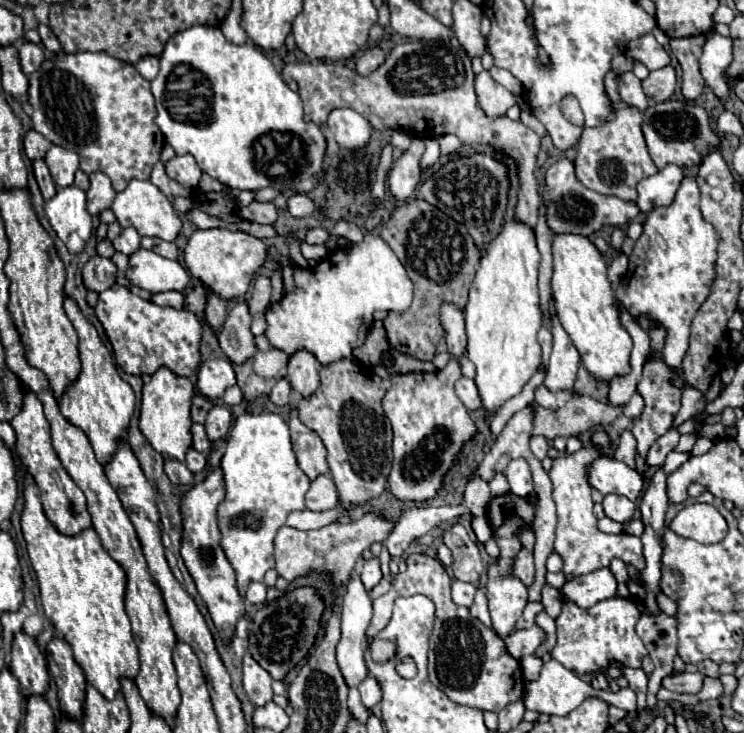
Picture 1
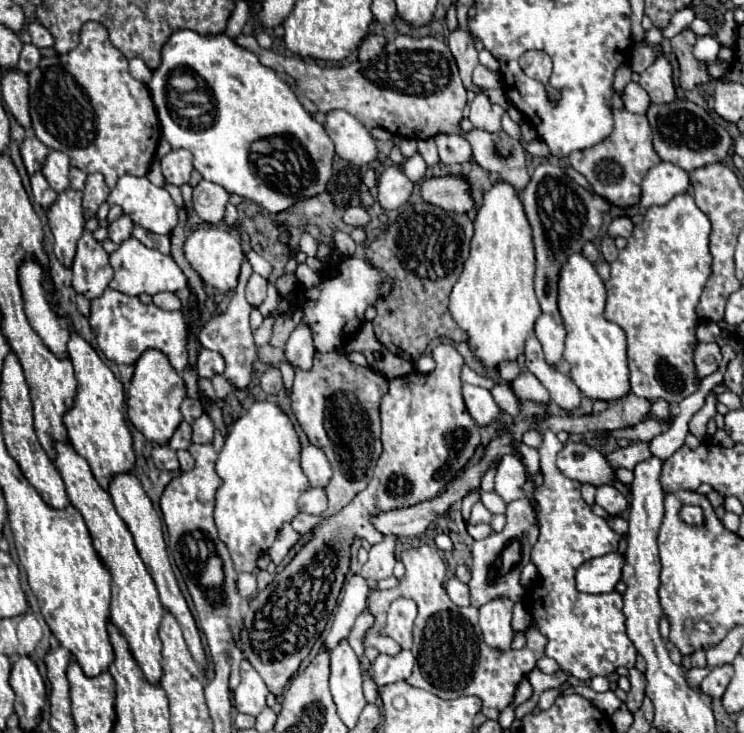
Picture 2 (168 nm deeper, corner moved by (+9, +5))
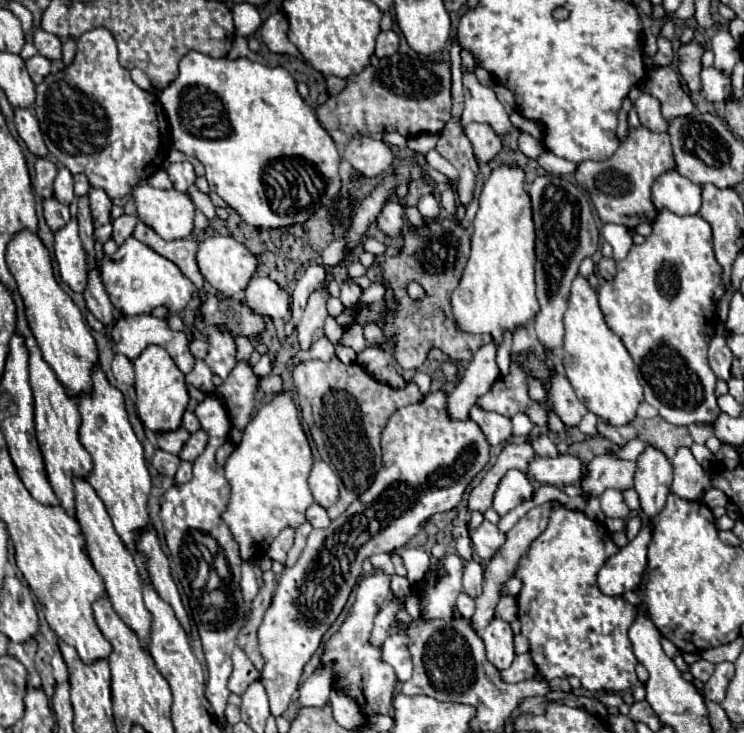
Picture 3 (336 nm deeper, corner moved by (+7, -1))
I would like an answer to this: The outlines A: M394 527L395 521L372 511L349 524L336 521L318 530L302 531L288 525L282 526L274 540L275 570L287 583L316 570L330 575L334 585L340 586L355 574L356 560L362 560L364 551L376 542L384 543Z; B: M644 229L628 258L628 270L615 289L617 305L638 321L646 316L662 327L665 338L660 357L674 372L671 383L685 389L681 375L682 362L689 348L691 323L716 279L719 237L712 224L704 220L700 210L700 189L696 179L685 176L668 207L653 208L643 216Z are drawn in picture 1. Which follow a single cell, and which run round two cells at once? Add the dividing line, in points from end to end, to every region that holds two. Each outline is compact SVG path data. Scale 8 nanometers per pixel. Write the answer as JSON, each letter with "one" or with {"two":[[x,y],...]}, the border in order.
{"A":"one","B":"one"}

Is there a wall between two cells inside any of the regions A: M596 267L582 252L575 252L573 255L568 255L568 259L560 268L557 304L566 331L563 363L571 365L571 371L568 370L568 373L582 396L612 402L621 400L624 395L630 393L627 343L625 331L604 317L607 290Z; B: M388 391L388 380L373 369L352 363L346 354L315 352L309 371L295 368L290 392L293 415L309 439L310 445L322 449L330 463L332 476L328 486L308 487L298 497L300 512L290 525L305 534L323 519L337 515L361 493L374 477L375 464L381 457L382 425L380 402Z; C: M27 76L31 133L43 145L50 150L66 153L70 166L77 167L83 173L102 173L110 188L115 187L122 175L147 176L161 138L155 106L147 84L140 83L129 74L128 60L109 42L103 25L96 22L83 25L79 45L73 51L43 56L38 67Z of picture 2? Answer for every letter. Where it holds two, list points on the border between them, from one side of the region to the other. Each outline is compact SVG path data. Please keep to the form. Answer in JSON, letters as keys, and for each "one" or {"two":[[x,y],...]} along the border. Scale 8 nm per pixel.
{"A":"one","B":{"two":[[324,488],[327,499],[326,507],[318,514],[300,512]]},"C":"one"}

